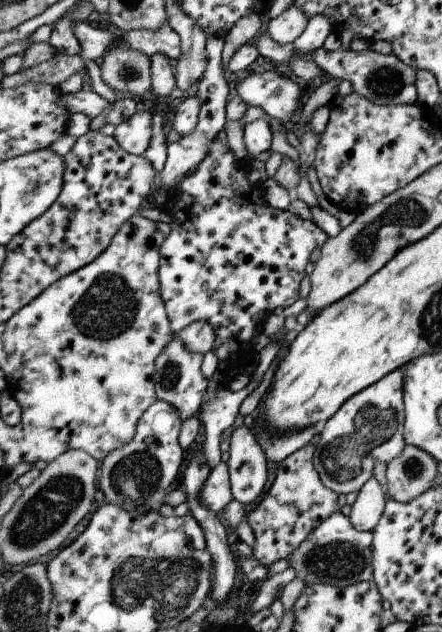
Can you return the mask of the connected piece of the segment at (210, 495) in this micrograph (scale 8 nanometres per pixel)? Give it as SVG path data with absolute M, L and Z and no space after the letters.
M224 461L216 469L211 470L211 474L200 493L200 501L208 509L224 511L227 505L234 501L235 497L231 488L230 467Z

